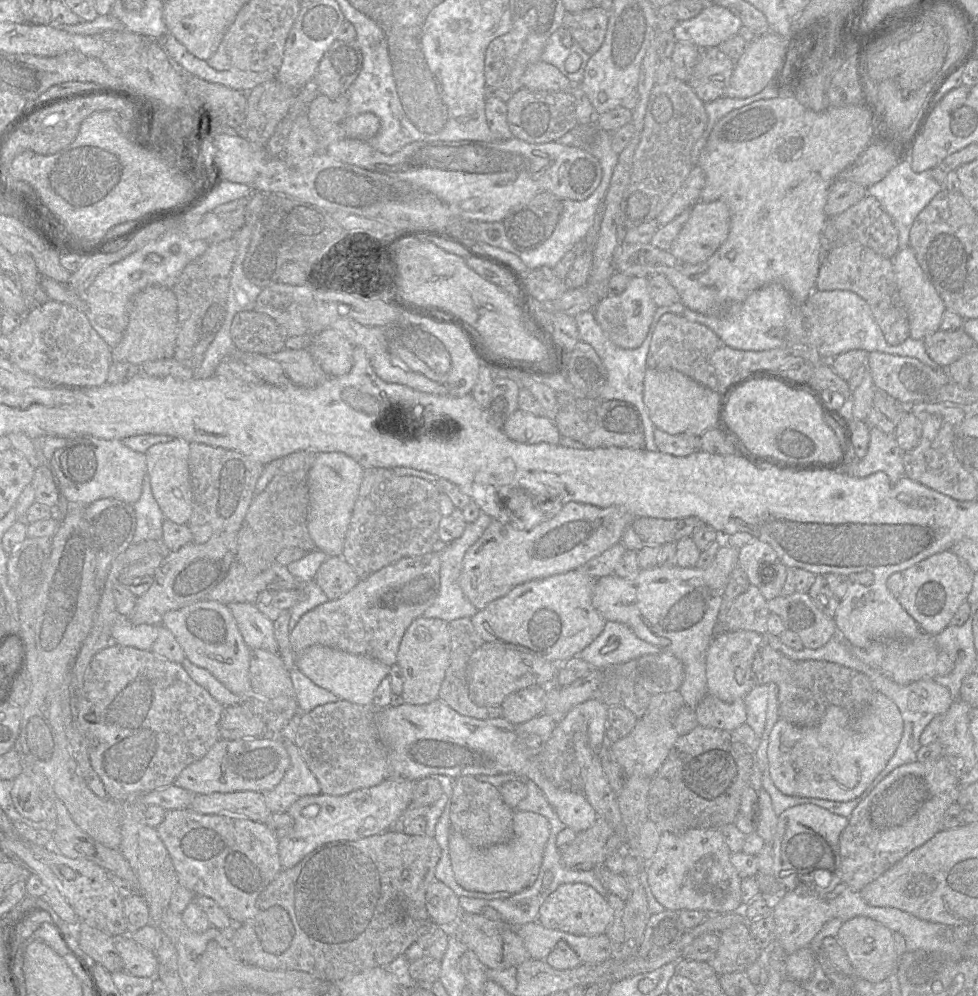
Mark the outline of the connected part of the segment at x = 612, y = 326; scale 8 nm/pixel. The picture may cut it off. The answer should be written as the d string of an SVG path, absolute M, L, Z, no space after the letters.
M633 277L630 278L624 292L601 299L593 313L599 326L613 344L623 349L635 349L646 339L656 309L657 306L649 291L648 277Z

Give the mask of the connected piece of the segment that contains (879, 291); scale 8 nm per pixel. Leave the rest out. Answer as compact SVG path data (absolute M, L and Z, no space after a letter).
M859 242L837 246L823 256L815 290L854 292L869 305L888 344L899 345L909 337L907 313L899 297L892 259L879 255Z

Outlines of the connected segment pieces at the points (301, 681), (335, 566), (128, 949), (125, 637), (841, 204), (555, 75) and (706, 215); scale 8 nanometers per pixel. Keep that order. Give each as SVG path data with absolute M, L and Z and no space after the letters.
M296 666L290 670L290 678L296 694L299 713L307 713L317 706L339 700L329 690L314 684Z
M329 556L319 567L315 581L329 600L342 597L356 586L360 578L341 557Z
M129 935L114 938L114 946L121 957L123 970L135 977L156 976L159 962L155 951L148 950Z
M120 615L111 629L113 643L141 650L151 650L157 637L157 625L135 625L128 617L122 615Z
M836 179L829 190L825 213L828 218L834 218L857 204L866 195L867 188L864 186L851 181Z
M538 61L526 69L522 86L526 89L559 92L573 91L575 85L556 66Z
M698 201L691 208L691 215L673 241L669 252L681 263L700 264L708 260L726 241L730 232L730 210L726 202L710 203Z

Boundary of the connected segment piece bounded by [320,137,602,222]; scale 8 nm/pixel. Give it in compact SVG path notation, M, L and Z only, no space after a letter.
M512 137L511 139L508 139L508 140L494 140L492 142L481 142L481 141L457 141L457 142L442 142L442 141L437 141L437 142L422 142L422 141L418 141L418 142L413 142L413 143L410 143L408 145L406 145L405 147L403 147L401 150L399 150L398 152L392 154L392 155L384 155L378 151L376 151L372 146L370 146L370 144L368 142L365 142L365 141L361 141L361 140L356 140L356 139L348 139L348 138L344 138L344 139L341 139L341 140L338 140L338 141L335 141L333 142L332 144L330 144L326 151L320 151L320 152L325 152L327 153L328 155L344 162L344 163L347 163L347 164L351 164L351 165L354 165L354 166L357 166L357 167L360 167L362 169L366 169L366 170L369 170L369 171L375 171L375 172L380 172L380 173L384 173L384 174L388 174L392 177L396 177L402 181L406 181L408 183L411 183L411 184L414 184L414 185L417 185L427 191L429 191L430 193L432 193L433 195L435 195L437 198L439 198L441 201L443 201L444 203L446 203L454 212L456 212L459 216L461 216L464 220L466 221L473 221L473 222L502 222L506 217L507 215L516 207L518 206L523 206L525 204L527 204L530 200L532 200L536 195L542 193L542 192L549 192L553 195L555 195L556 197L558 197L559 199L561 200L574 200L574 201L583 201L585 199L587 199L596 189L597 187L599 186L600 182L601 182L601 179L602 179L602 169L601 169L601 166L600 166L600 163L599 161L597 160L597 158L593 155L591 155L588 151L584 150L583 148L581 147L577 147L577 146L565 146L565 145L561 145L561 144L558 144L556 142L550 142L550 143L545 143L545 144L530 144L530 143L527 143L527 142L524 142L522 140L519 140L519 139L516 139L514 137Z

